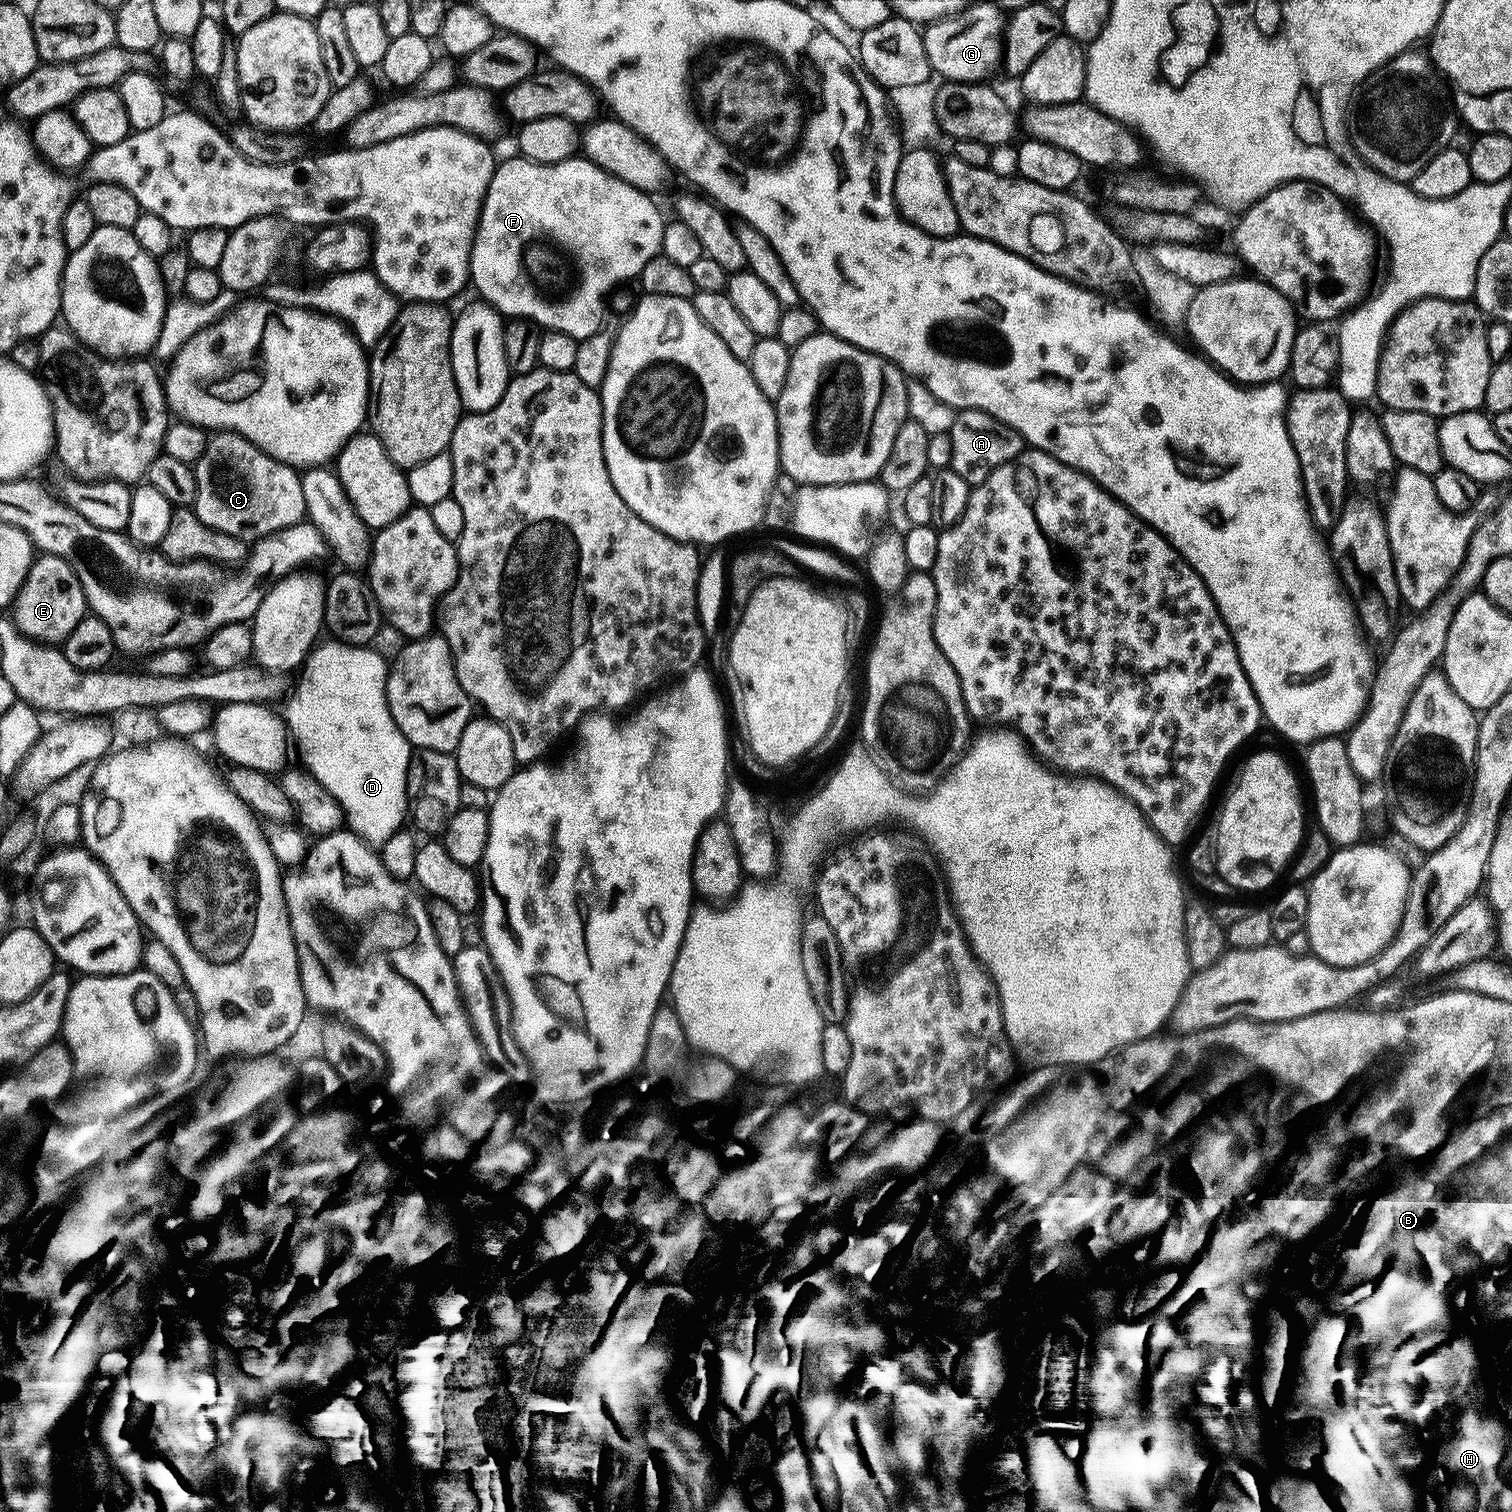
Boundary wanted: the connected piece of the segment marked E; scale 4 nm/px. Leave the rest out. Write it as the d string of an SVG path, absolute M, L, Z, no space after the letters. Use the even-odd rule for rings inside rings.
M40 554L35 557L24 584L16 591L10 611L11 623L15 624L21 636L49 646L63 645L64 640L74 634L74 626L78 626L78 622L89 615L84 591L74 570L64 557L55 554Z

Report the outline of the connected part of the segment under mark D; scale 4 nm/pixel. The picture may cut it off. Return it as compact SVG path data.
M320 642L313 647L306 661L304 677L296 688L288 712L286 711L286 723L302 748L303 767L339 801L341 811L347 817L350 816L351 831L362 840L380 846L401 829L400 822L406 818L414 749L398 730L388 709L386 677L390 668L387 663L384 665L384 660L375 652L375 647L331 643Z

